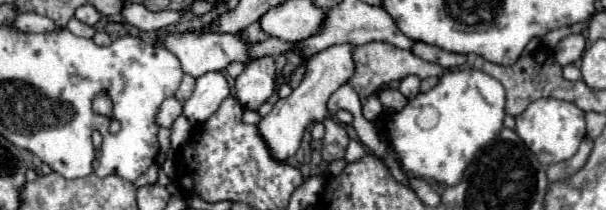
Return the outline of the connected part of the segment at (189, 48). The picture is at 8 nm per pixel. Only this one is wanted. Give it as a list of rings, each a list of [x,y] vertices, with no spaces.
[[[165,34],[165,36],[159,36],[163,46],[173,52],[181,66],[183,66],[183,72],[199,78],[207,72],[215,72],[215,70],[225,70],[231,62],[247,62],[249,60],[249,50],[253,48],[253,44],[241,40],[239,36],[235,34]]]

